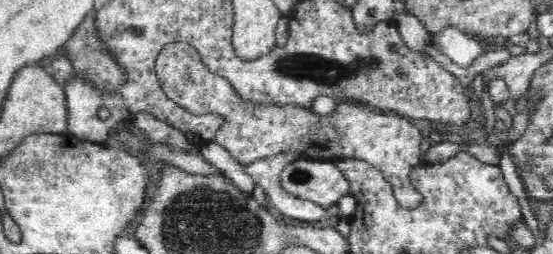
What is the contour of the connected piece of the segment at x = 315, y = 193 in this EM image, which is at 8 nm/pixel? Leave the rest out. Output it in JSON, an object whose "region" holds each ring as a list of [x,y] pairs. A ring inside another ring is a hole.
{"region":[[[297,159],[280,172],[281,188],[290,196],[324,208],[348,195],[350,182],[334,165],[322,160]]]}

